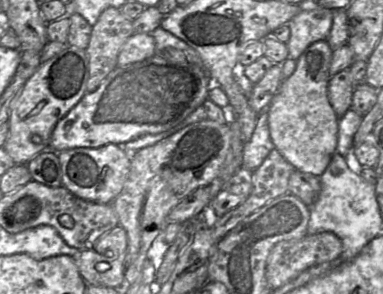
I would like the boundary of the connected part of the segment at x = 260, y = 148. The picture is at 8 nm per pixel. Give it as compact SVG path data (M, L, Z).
M267 111L258 114L251 139L244 143L242 168L257 169L275 146L270 138Z

